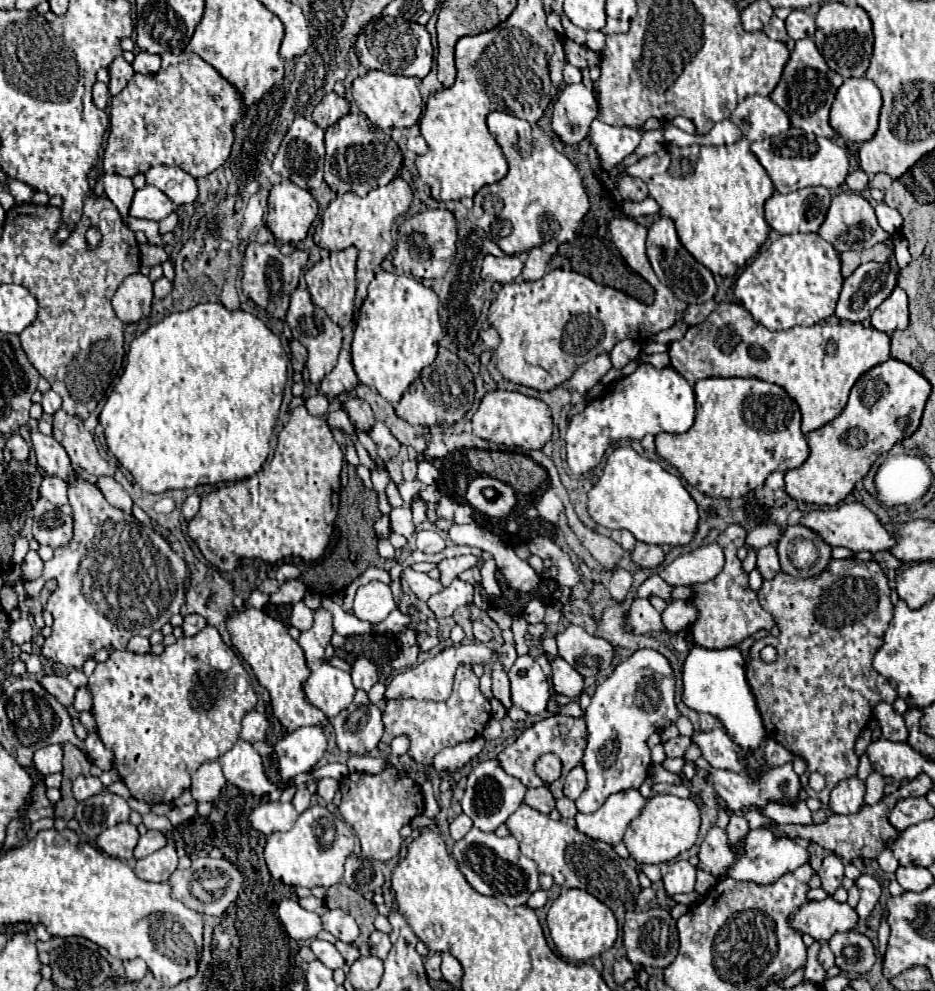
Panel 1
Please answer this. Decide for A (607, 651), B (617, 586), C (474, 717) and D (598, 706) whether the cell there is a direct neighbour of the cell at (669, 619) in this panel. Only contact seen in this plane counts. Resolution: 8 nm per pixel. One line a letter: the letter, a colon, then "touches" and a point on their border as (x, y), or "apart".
A: apart
B: apart
C: apart
D: apart

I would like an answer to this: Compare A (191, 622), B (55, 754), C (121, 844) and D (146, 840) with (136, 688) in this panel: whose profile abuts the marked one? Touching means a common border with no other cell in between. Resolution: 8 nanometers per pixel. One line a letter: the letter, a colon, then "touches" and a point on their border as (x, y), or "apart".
A: touches (197, 633)
B: apart
C: apart
D: apart

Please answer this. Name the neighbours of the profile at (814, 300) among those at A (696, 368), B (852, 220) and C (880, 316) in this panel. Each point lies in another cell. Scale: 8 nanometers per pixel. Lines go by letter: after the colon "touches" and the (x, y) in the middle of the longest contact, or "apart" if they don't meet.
A: touches (776, 330)
B: touches (829, 242)
C: apart

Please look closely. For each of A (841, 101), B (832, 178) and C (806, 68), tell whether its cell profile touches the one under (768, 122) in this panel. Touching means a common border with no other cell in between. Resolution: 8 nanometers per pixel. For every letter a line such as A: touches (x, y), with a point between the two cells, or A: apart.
A: apart
B: touches (771, 136)
C: touches (781, 108)

